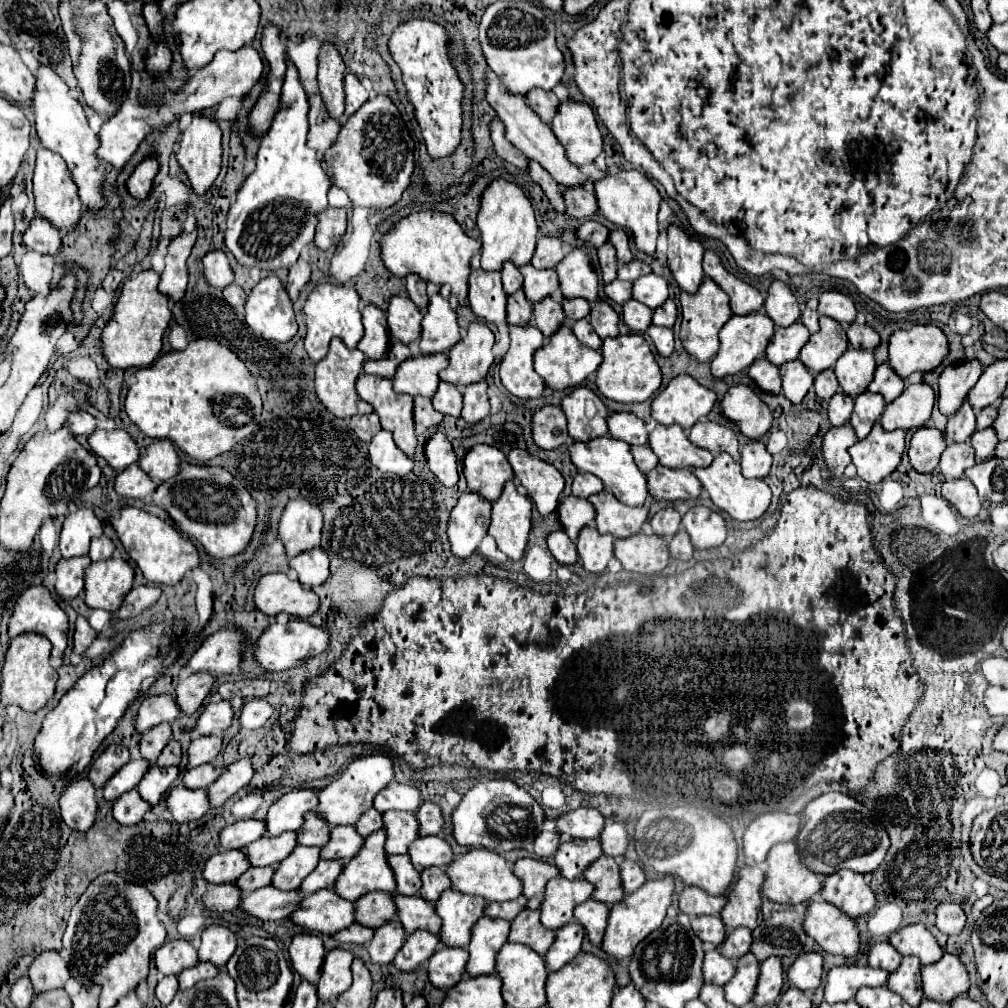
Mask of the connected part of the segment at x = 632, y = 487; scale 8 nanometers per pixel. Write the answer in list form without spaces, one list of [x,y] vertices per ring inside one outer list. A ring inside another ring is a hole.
[[[600,436],[596,440],[588,440],[588,444],[572,442],[568,446],[568,452],[570,452],[572,464],[578,470],[598,476],[604,482],[604,490],[612,492],[620,502],[624,502],[628,506],[648,502],[646,498],[650,498],[650,494],[646,490],[646,476],[634,464],[634,458],[630,454],[630,446],[626,442],[620,442],[620,440],[614,440],[614,438],[608,438],[608,436]]]

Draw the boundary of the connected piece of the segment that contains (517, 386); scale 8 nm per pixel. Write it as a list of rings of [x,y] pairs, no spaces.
[[[510,326],[510,348],[500,362],[500,378],[506,390],[518,398],[538,398],[544,390],[544,380],[532,366],[532,354],[540,346],[544,346],[544,336],[538,328]]]

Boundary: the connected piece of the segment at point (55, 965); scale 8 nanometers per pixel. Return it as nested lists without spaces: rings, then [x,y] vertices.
[[[46,950],[38,954],[30,966],[30,980],[38,994],[46,990],[62,988],[68,978],[70,978],[70,970],[66,960],[54,950]]]

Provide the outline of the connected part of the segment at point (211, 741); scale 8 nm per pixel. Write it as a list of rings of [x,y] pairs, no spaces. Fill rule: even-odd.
[[[200,736],[196,740],[192,740],[190,748],[188,748],[188,760],[190,760],[190,768],[196,768],[200,764],[212,762],[222,750],[222,738],[220,736]]]

